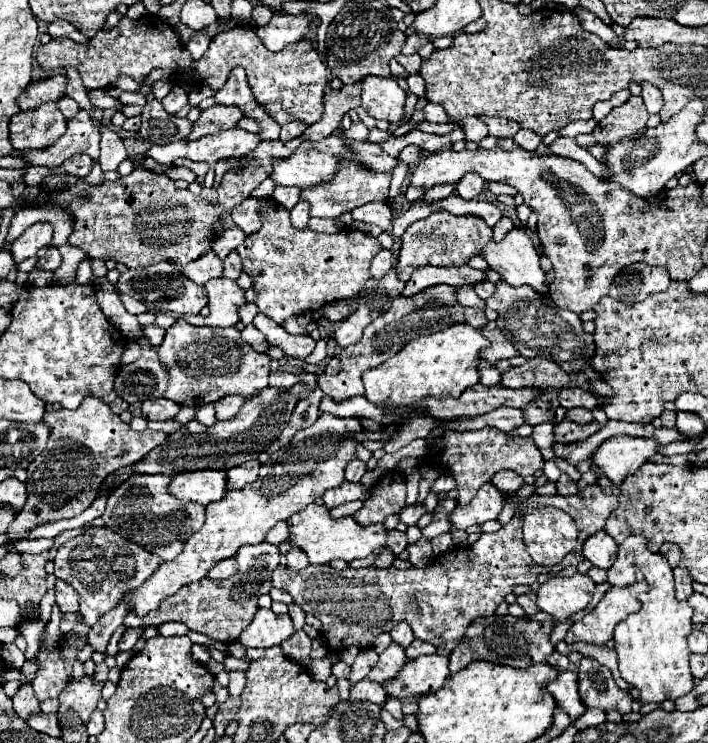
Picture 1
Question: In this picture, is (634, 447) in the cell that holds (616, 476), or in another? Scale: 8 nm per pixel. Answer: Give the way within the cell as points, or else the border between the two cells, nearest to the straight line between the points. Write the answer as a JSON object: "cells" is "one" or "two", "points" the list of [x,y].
{"cells":"one","points":[[623,459]]}

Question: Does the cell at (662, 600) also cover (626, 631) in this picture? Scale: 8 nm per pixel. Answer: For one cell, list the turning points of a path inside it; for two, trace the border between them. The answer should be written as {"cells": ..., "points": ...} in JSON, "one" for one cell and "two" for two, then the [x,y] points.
{"cells":"one","points":[[640,636]]}

